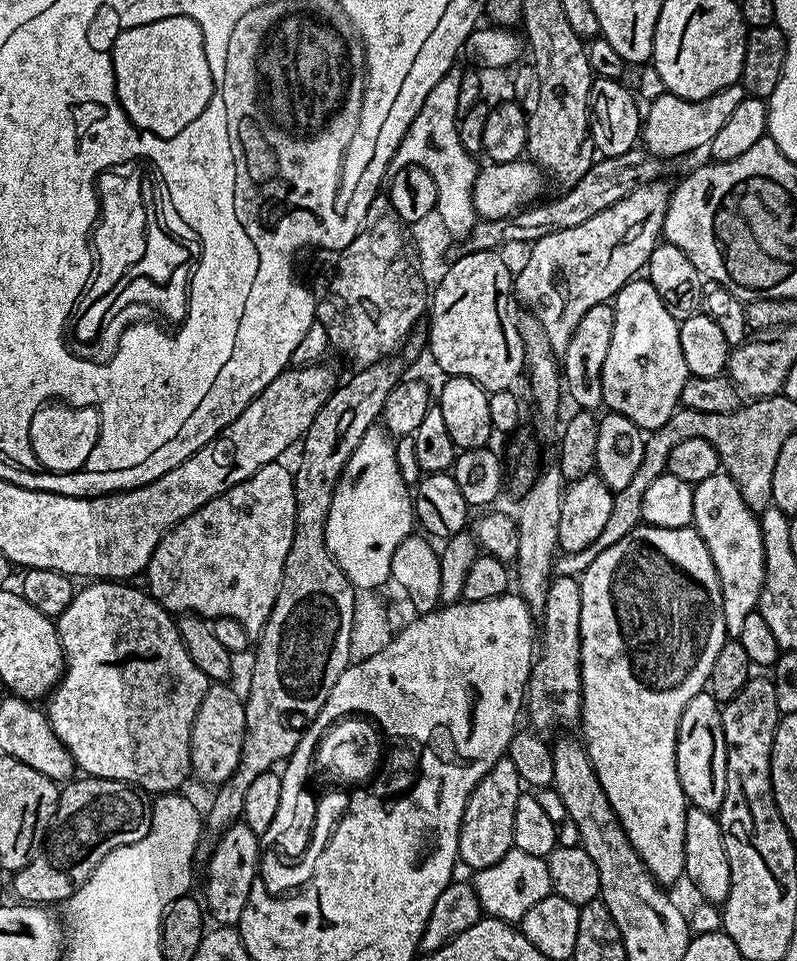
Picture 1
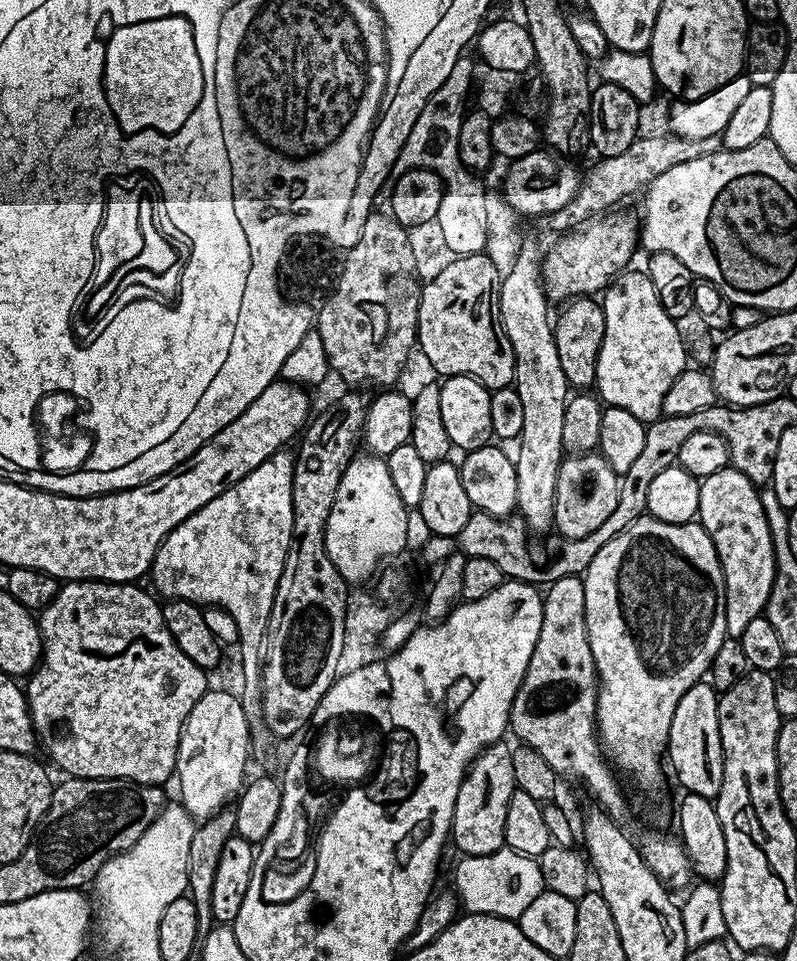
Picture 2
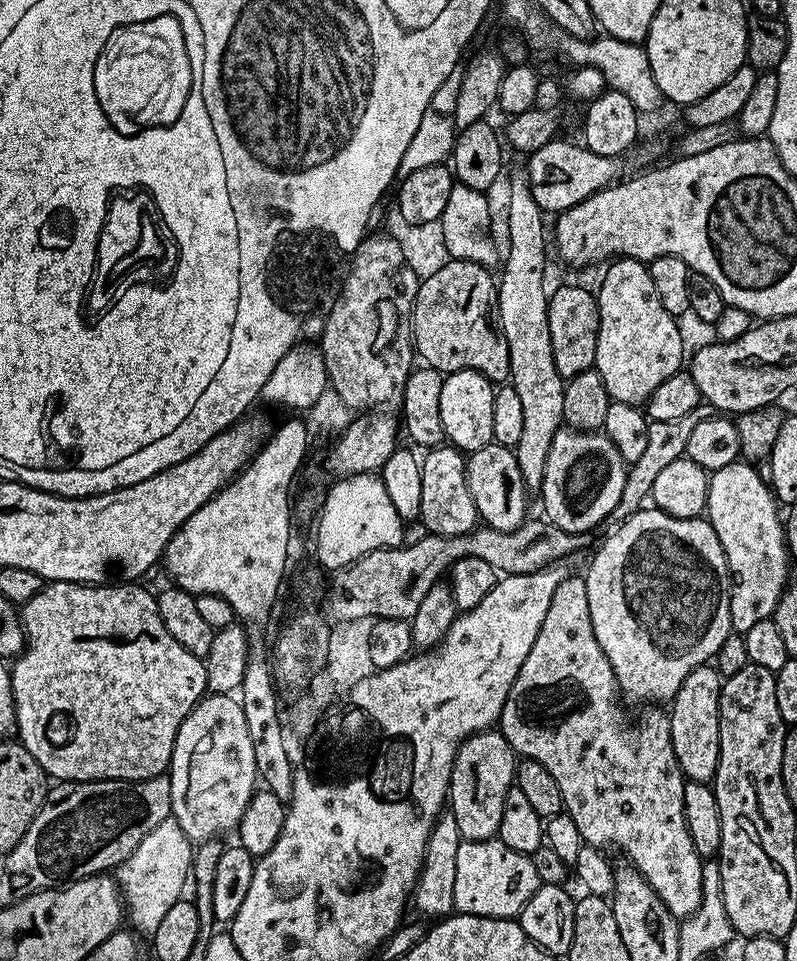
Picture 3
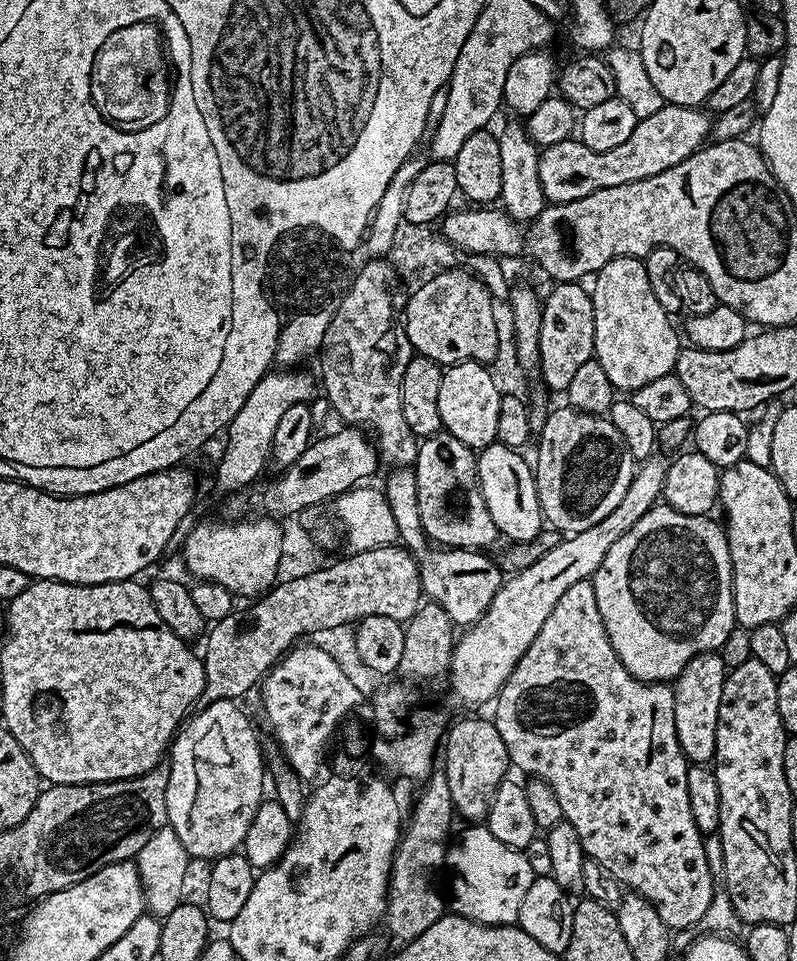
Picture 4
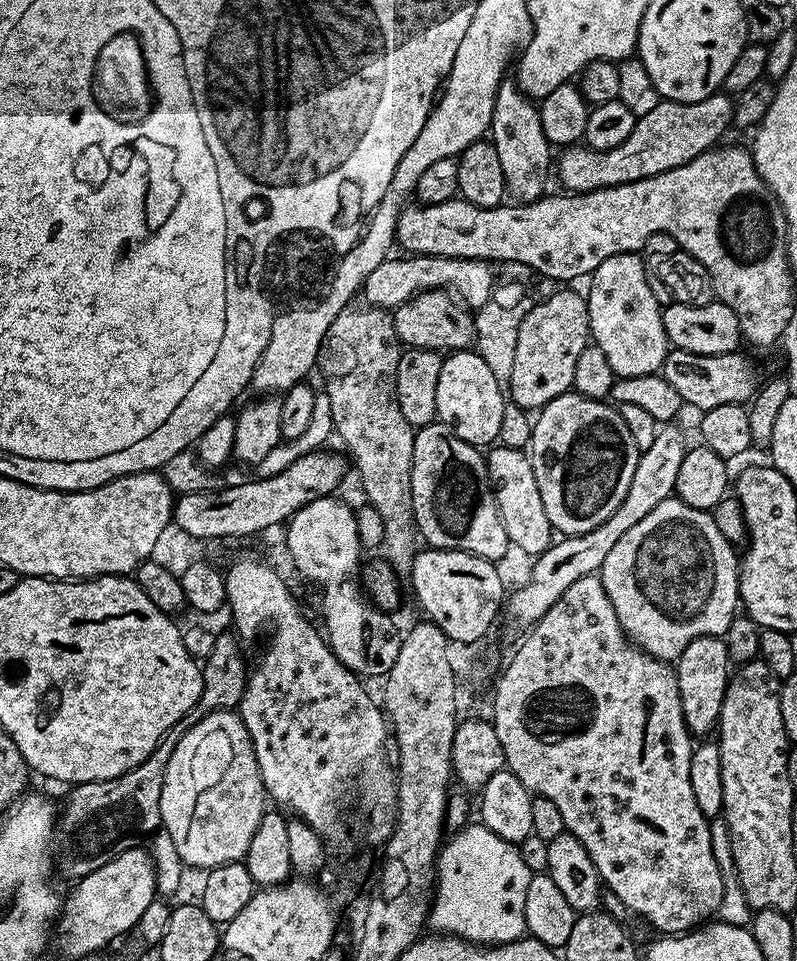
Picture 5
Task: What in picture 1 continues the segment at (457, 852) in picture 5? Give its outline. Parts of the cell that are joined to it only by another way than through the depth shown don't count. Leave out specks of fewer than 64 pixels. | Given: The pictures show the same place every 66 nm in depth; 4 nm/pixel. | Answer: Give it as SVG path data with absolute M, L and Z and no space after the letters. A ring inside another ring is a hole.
M513 847L498 862L485 868L475 869L470 883L476 892L481 909L489 917L505 922L520 922L536 902L553 895L553 882L547 859L543 856L526 854Z

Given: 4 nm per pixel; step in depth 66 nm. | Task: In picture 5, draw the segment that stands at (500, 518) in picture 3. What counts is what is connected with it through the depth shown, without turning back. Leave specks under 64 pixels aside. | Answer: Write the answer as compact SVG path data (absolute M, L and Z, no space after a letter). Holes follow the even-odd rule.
M496 446L487 453L486 463L488 479L492 482L492 491L496 493L496 505L502 526L506 526L509 545L513 549L521 548L529 558L540 556L554 543L554 529L550 518L546 518L546 506L542 506L538 482L534 482L529 453L519 448Z

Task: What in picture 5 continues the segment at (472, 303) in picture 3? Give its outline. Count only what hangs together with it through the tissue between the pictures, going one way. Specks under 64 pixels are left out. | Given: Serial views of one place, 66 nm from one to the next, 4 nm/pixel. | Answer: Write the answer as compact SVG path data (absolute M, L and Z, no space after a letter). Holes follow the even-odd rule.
M448 290L419 292L411 296L405 304L395 309L392 321L401 345L409 348L429 348L441 354L451 354L467 349L476 339L473 313L463 303L457 302Z

